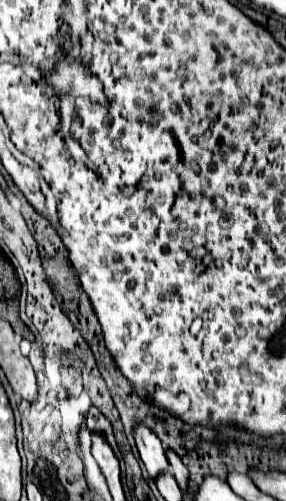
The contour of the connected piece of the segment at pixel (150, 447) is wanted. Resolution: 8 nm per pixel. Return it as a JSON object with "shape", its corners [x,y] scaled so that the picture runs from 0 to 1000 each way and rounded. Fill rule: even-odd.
{"shape":[[[497,842],[469,846],[469,878],[476,878],[476,894],[490,902],[490,914],[517,938],[524,954],[545,954],[566,938],[587,934],[573,890],[510,846],[497,846]]]}

